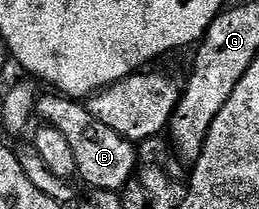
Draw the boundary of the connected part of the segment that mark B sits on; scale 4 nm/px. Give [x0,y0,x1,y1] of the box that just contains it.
[35,91,137,193]

